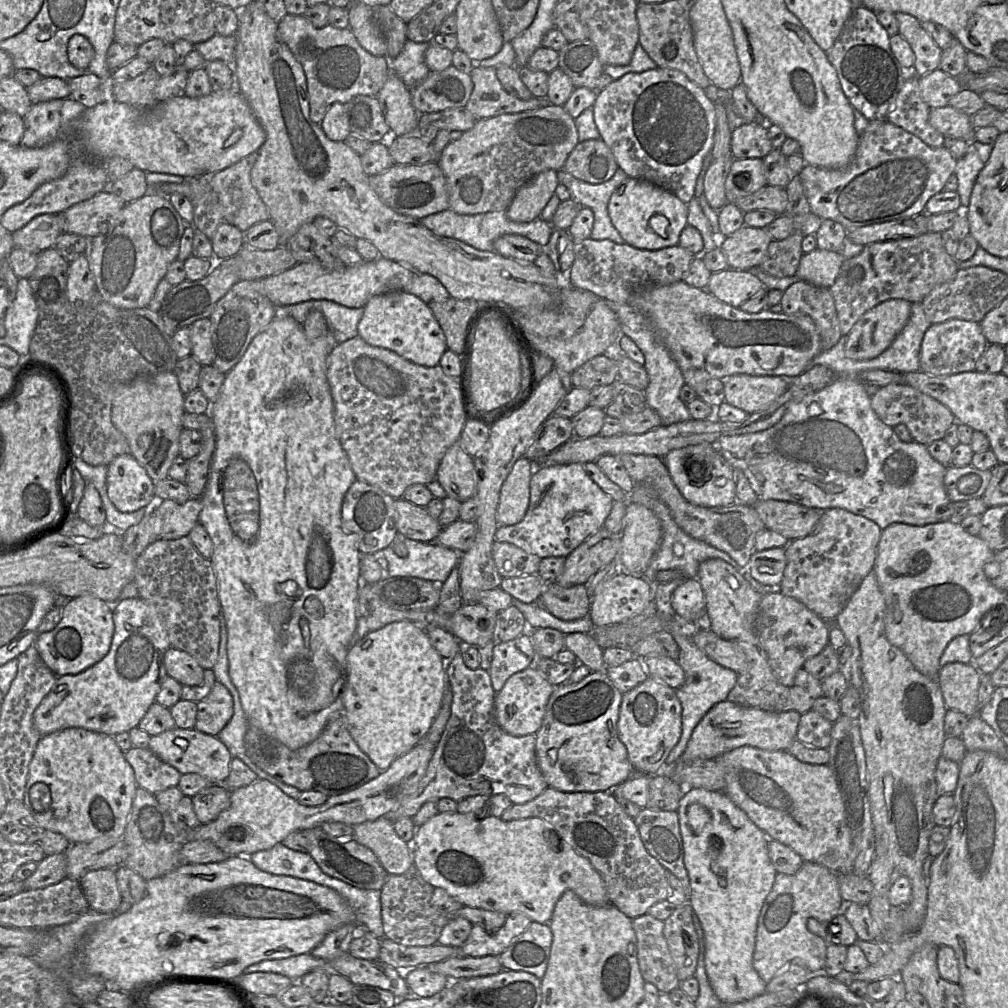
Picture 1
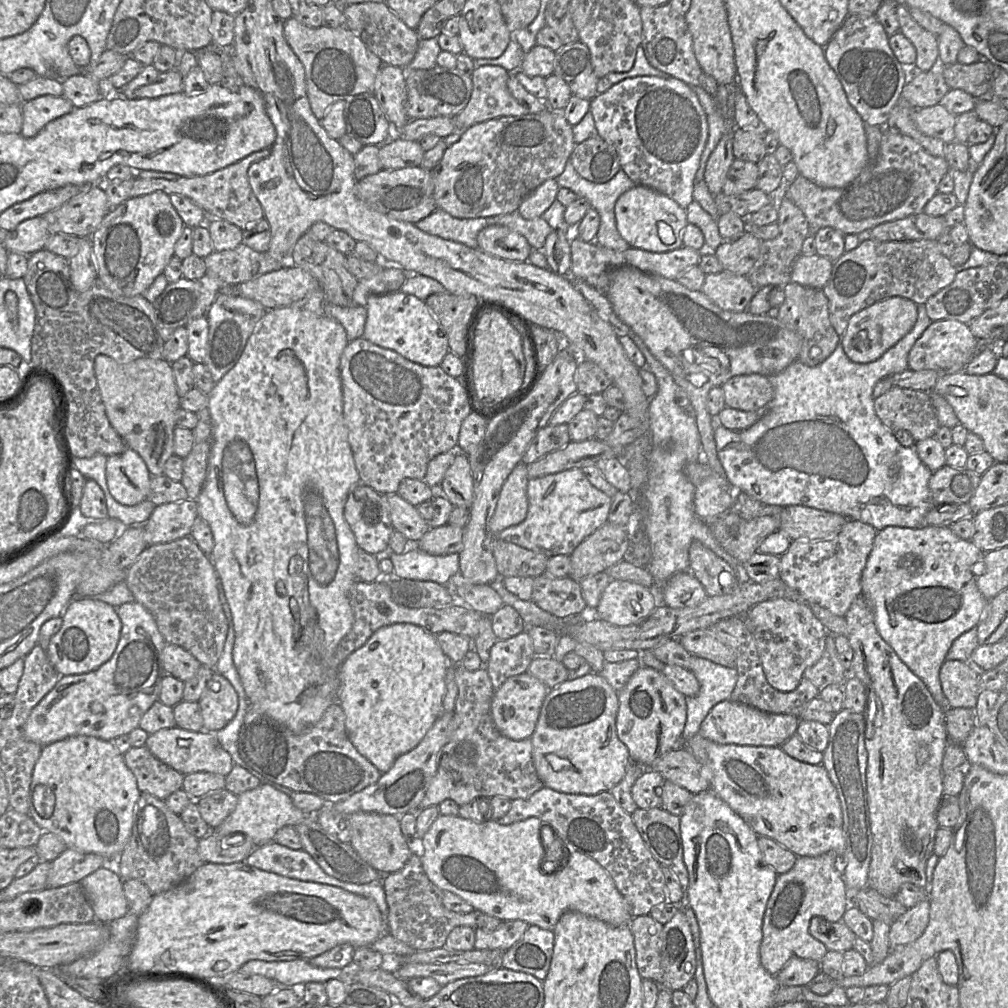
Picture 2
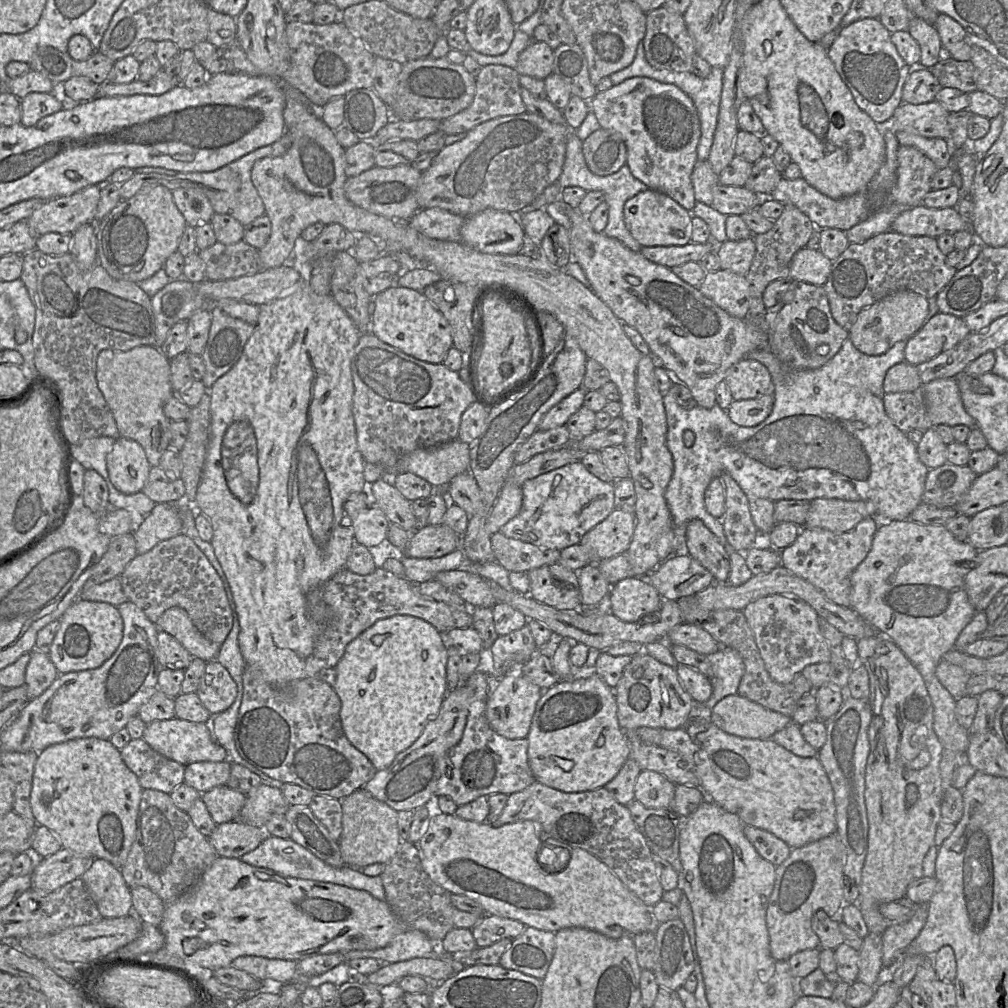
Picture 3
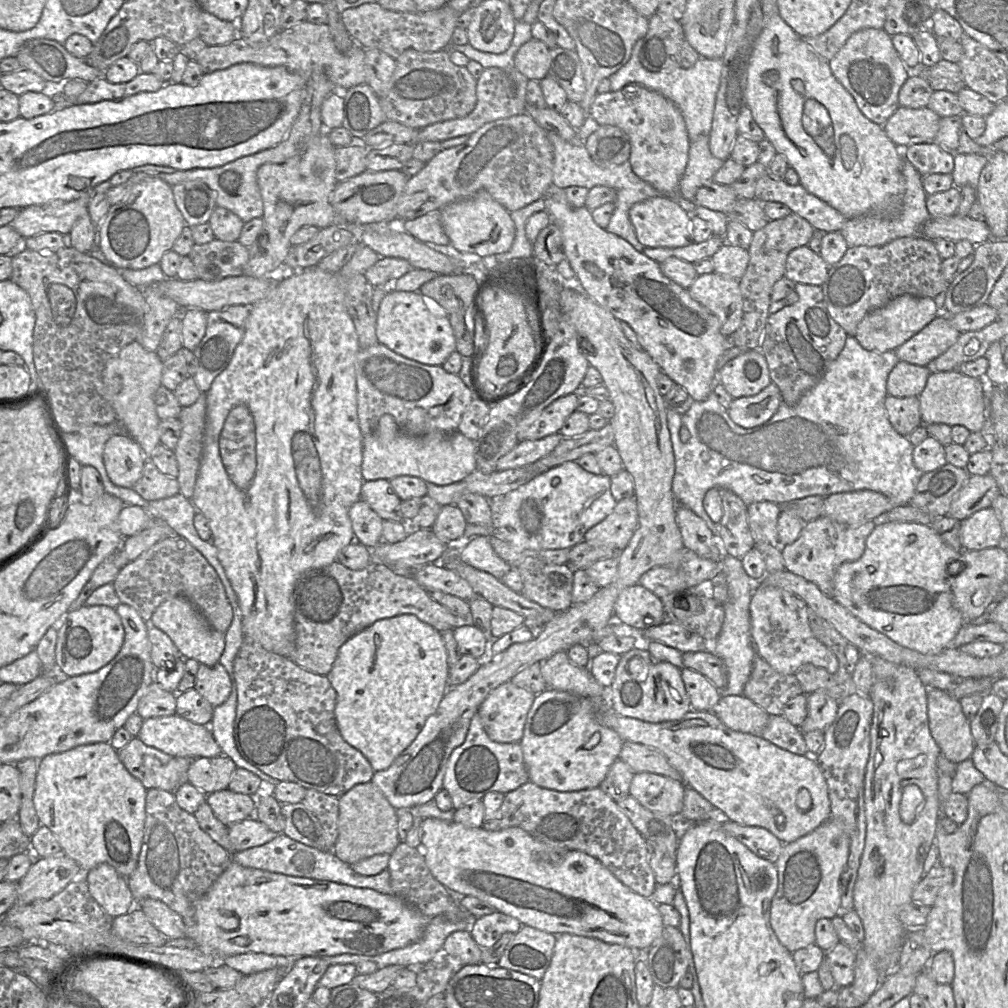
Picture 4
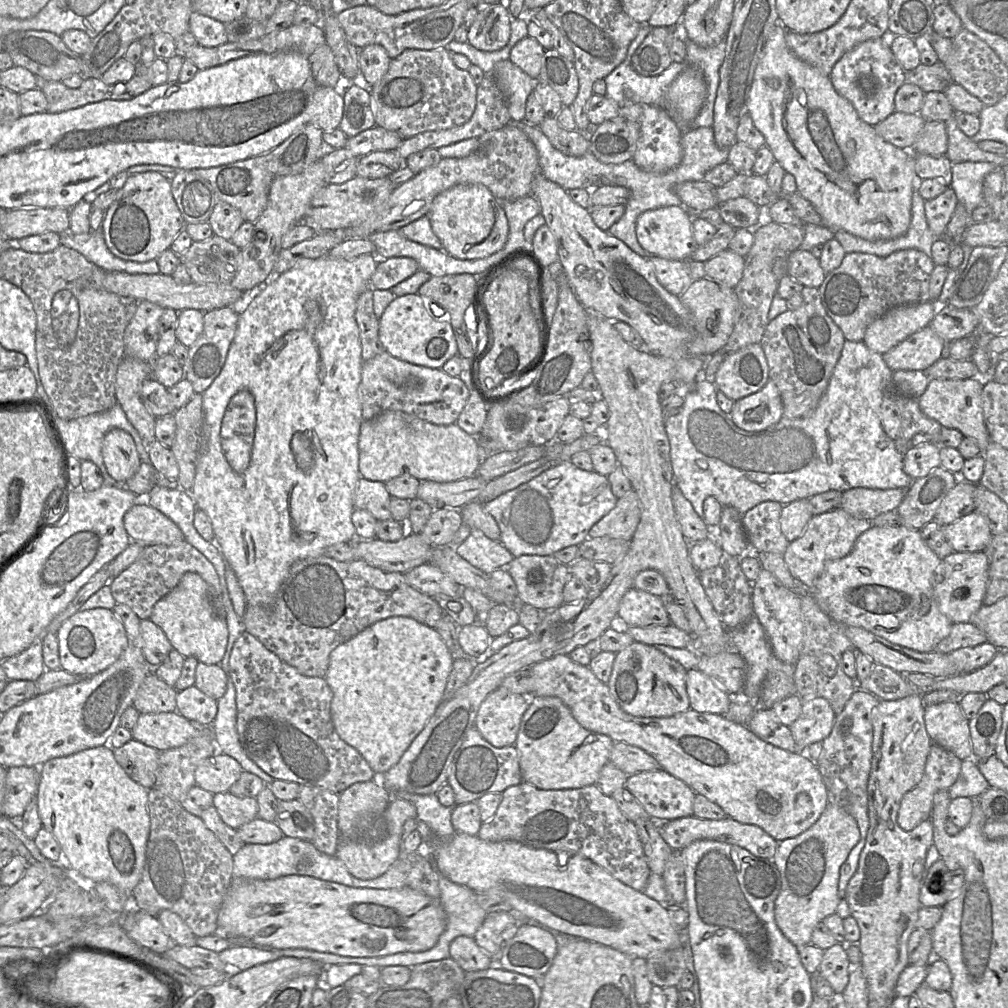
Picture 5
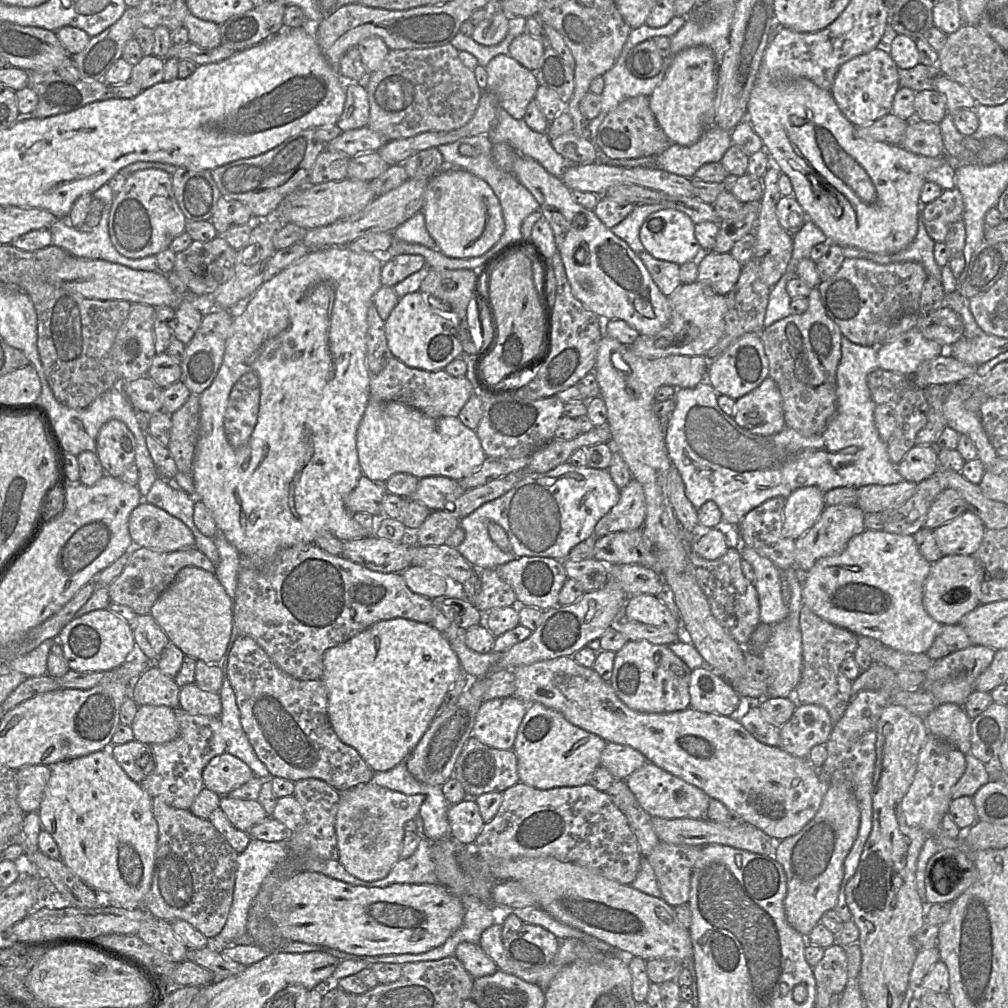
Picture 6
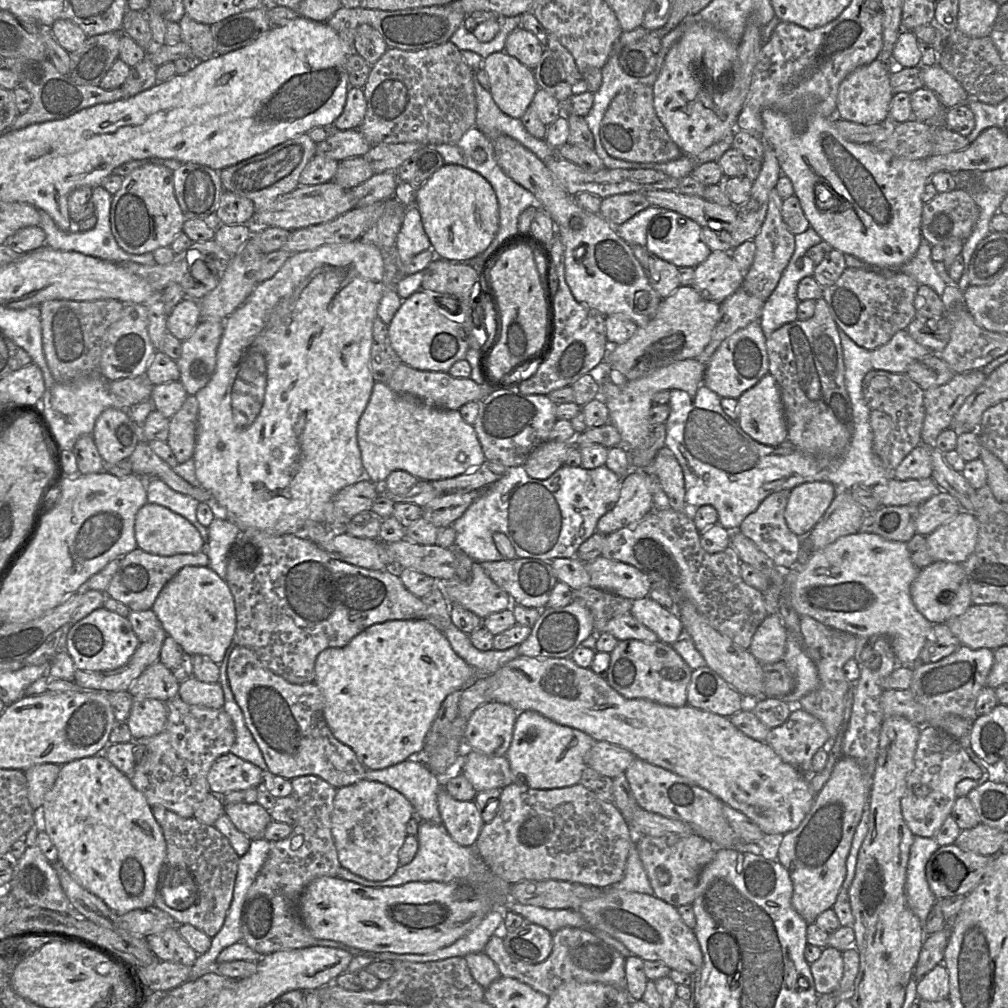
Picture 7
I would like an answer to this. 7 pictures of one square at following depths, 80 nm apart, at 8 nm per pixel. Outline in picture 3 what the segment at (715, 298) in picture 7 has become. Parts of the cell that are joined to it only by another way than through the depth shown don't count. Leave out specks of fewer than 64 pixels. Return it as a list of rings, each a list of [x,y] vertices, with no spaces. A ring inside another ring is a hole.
[[[753,236],[740,241],[726,240],[717,245],[716,254],[720,269],[746,276],[755,254],[755,242]]]

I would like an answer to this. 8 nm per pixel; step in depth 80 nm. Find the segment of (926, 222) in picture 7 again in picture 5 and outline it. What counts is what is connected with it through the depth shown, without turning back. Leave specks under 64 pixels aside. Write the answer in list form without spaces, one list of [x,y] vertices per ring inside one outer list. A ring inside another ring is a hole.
[[[948,187],[942,194],[924,203],[925,216],[929,229],[935,238],[941,238],[945,234],[946,227],[950,222],[958,199],[955,191]]]

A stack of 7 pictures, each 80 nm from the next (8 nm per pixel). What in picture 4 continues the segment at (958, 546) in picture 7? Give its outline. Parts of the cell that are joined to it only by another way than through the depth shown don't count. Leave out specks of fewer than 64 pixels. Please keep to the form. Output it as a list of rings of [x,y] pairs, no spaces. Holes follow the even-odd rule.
[[[984,508],[960,522],[960,540],[966,551],[997,547],[1003,538],[1003,530],[995,511]]]

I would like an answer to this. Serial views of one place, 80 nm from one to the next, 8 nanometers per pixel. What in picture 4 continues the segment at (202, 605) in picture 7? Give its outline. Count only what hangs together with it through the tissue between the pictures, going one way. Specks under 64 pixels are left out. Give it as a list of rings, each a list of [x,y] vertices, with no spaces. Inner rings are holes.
[[[173,597],[160,604],[154,611],[150,624],[166,633],[185,659],[194,659],[200,664],[214,666],[225,648],[225,633],[210,626],[196,607],[184,597]]]

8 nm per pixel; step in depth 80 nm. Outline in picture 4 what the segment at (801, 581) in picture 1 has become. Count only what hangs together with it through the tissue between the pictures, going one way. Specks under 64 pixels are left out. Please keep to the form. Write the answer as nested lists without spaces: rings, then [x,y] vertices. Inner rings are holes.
[[[821,515],[805,523],[799,537],[793,543],[781,546],[785,569],[813,583],[822,593],[832,597],[833,579],[838,567],[845,562],[856,561],[863,555],[866,539],[877,523],[878,521],[870,520],[850,527]]]

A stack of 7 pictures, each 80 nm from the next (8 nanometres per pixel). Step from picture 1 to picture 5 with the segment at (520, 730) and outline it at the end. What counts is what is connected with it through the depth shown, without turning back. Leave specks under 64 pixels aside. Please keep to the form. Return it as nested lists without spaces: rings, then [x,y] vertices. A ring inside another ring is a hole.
[[[499,686],[480,705],[475,727],[495,747],[514,745],[529,705],[528,695],[513,693]]]

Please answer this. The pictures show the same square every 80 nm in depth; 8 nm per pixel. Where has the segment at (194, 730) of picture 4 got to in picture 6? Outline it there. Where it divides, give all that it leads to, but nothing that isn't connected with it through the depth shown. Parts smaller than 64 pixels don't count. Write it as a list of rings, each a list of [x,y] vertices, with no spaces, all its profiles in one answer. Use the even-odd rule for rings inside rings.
[[[141,705],[131,724],[134,740],[147,745],[173,740],[179,733],[176,710],[167,706]]]

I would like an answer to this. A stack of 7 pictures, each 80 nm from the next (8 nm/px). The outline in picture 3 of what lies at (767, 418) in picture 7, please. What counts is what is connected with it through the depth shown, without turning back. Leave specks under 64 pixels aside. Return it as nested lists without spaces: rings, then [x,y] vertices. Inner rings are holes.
[[[773,394],[748,400],[733,400],[726,412],[735,424],[753,427],[763,422],[771,413],[774,404]]]

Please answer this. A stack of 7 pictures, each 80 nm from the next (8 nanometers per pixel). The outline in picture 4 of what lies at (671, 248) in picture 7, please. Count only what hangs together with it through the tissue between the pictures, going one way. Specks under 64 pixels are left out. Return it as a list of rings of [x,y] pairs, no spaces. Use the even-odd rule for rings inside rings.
[[[660,195],[634,204],[629,210],[638,241],[648,248],[678,248],[693,243],[691,233],[692,215],[675,200]]]

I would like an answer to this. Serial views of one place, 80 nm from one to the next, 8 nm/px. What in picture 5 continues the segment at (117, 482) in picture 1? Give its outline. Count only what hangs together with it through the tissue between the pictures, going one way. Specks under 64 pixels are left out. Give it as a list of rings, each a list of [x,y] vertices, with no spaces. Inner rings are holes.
[[[114,428],[105,435],[102,457],[108,473],[118,483],[126,483],[141,464],[133,438],[119,428]]]

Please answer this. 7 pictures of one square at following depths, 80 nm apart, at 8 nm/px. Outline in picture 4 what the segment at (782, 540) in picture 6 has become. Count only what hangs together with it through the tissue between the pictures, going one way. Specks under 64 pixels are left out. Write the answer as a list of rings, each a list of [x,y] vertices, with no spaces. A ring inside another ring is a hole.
[[[769,501],[755,502],[747,506],[748,524],[755,543],[765,542],[780,547],[777,520],[781,505]]]

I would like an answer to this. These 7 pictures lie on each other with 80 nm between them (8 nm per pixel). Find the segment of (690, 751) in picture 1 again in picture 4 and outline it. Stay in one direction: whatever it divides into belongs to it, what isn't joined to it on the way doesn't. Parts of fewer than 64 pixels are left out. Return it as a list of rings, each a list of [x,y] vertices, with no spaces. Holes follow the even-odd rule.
[[[744,695],[721,697],[713,713],[729,729],[761,736],[770,715]]]

